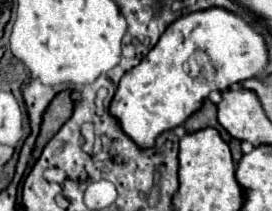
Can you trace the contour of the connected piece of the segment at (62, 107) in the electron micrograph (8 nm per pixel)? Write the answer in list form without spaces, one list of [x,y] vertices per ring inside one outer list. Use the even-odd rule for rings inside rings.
[[[63,90],[53,98],[53,102],[49,104],[49,110],[45,112],[45,118],[43,118],[43,124],[41,124],[41,134],[39,134],[35,150],[33,150],[35,156],[45,148],[49,138],[53,138],[53,134],[57,134],[57,130],[71,118],[71,114],[73,114],[71,92]]]

